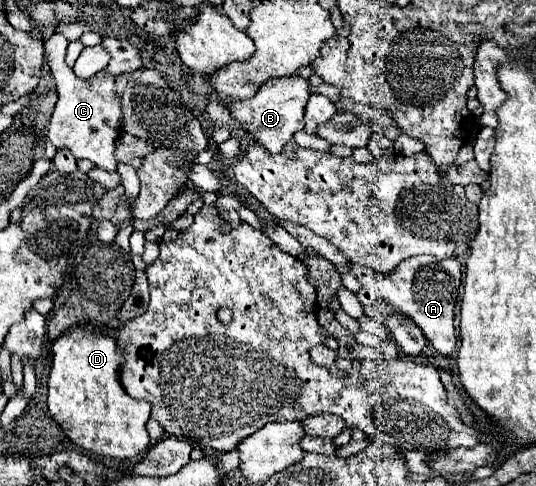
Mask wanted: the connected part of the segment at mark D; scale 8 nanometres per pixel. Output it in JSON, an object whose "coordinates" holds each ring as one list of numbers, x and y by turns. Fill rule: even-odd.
{"coordinates":[[74,326,52,344,52,368,48,376,48,410,66,436,80,448,108,458,132,460,150,446,146,422,150,402,134,400,118,382,122,350,116,340,100,334,98,326]]}

